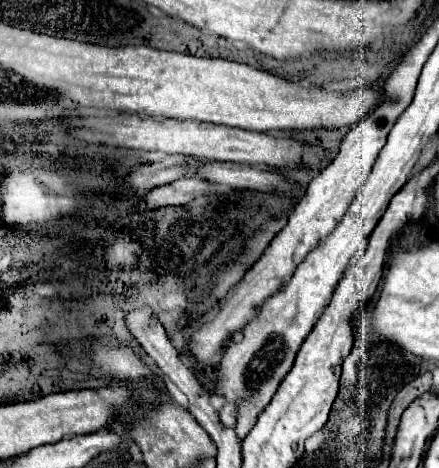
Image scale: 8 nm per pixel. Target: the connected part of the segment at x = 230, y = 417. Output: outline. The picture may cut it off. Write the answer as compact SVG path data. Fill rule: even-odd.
M226 404L226 406L220 408L220 420L222 420L224 426L228 426L228 428L234 426L234 420L236 420L234 412L236 412L236 408L238 408L236 404Z

